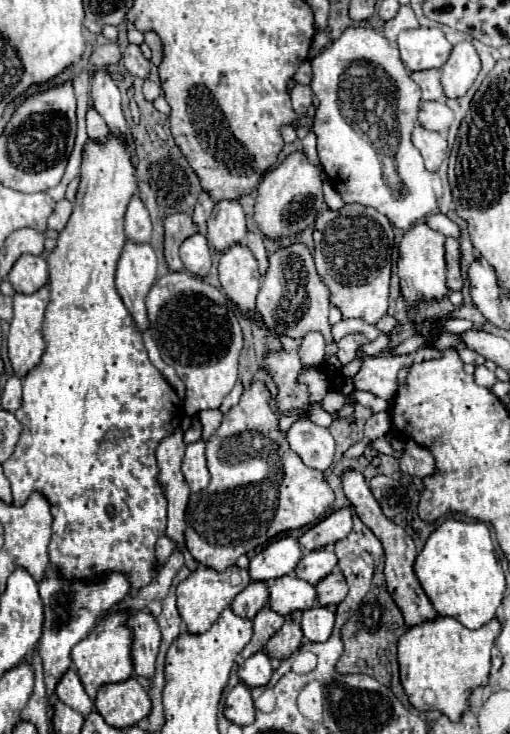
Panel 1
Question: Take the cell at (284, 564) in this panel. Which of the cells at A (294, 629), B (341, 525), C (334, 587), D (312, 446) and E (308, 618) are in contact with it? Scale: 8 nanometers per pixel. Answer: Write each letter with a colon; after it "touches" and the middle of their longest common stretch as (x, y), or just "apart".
A: apart
B: touches (300, 545)
C: apart
D: apart
E: apart

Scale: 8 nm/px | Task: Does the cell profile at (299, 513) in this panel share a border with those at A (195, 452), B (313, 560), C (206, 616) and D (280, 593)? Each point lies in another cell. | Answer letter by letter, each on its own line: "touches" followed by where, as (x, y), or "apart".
A: touches (207, 469)
B: apart
C: touches (216, 569)
D: apart

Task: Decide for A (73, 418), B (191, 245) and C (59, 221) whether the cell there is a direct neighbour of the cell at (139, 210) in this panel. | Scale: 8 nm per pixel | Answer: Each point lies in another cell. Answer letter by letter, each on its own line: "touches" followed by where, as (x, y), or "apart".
A: touches (125, 214)
B: apart
C: apart

